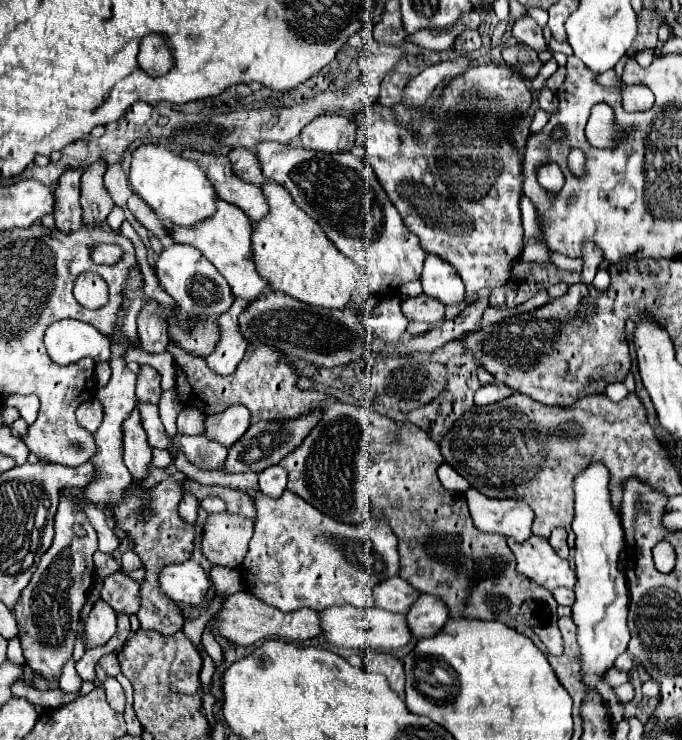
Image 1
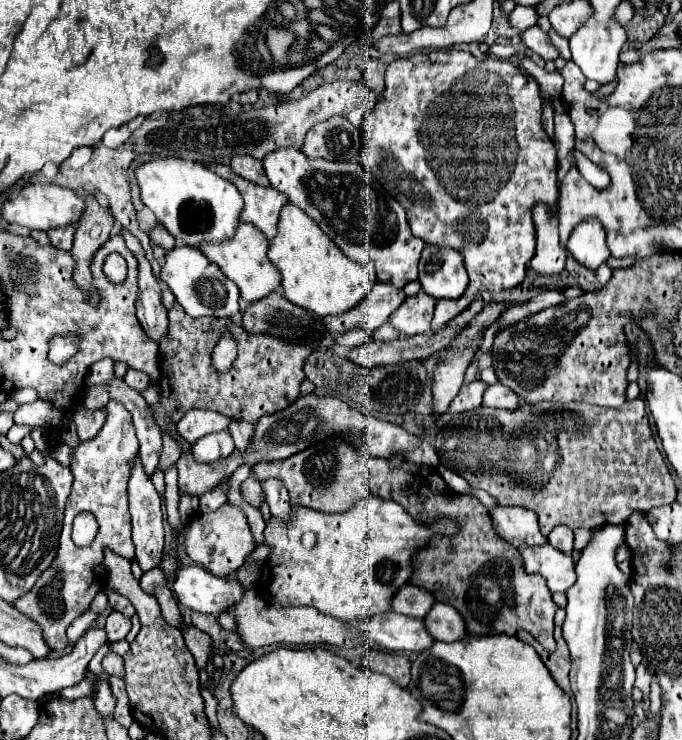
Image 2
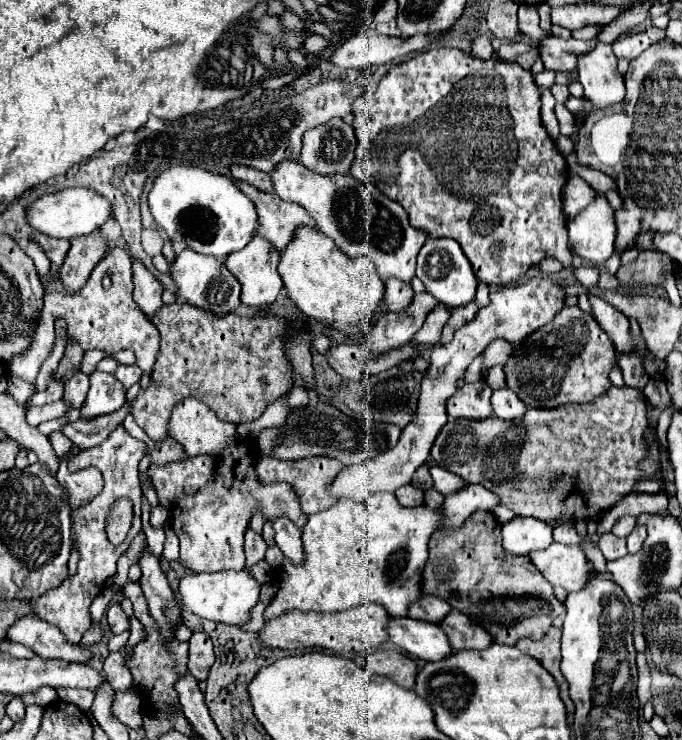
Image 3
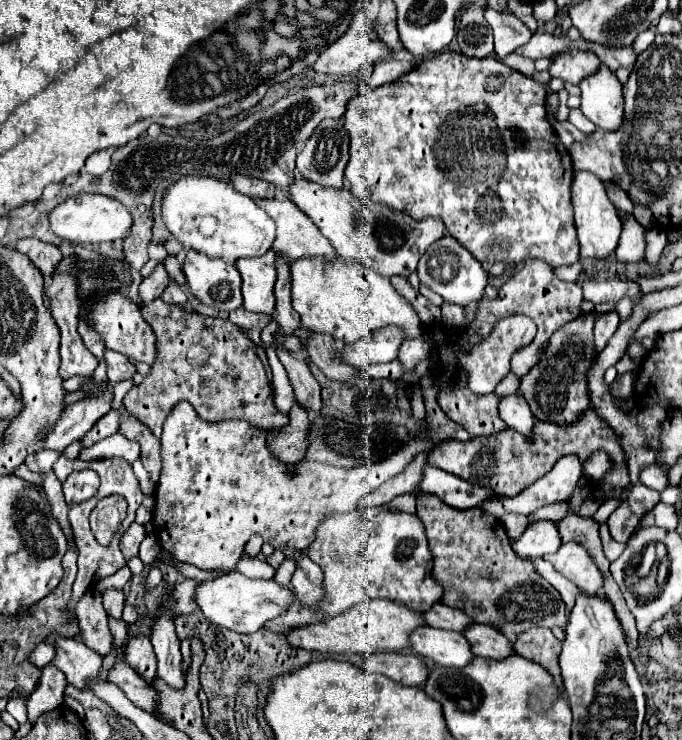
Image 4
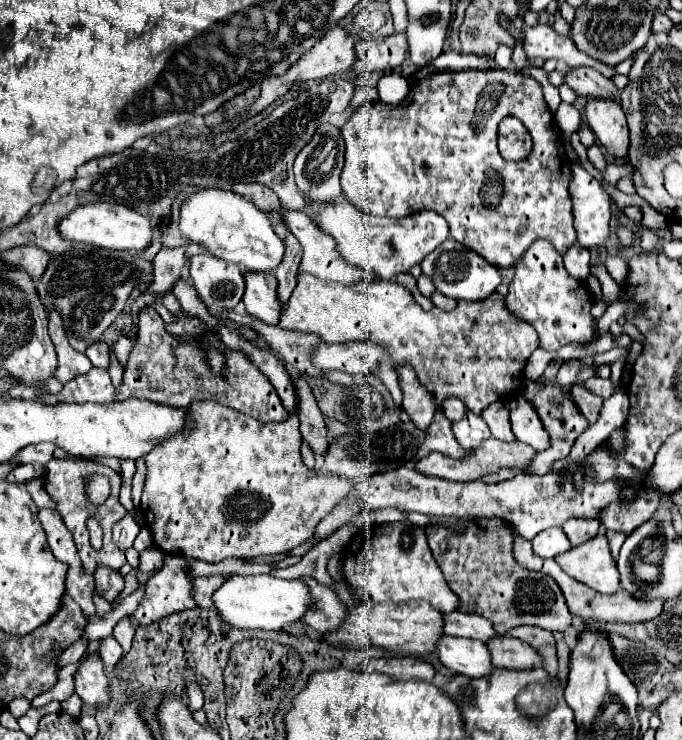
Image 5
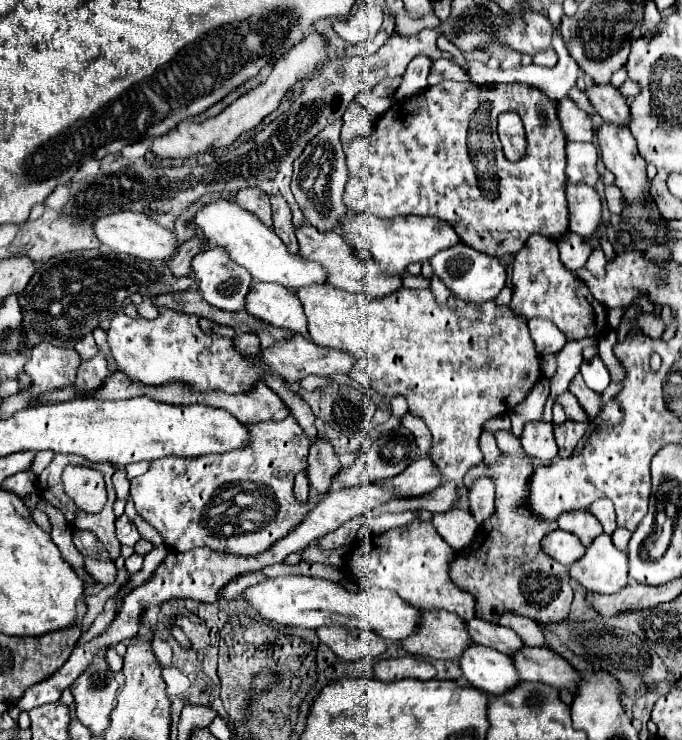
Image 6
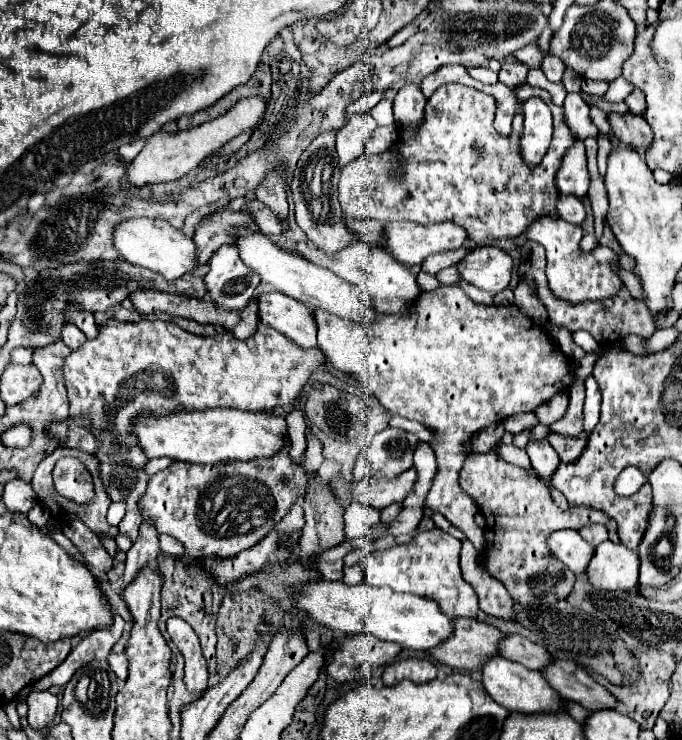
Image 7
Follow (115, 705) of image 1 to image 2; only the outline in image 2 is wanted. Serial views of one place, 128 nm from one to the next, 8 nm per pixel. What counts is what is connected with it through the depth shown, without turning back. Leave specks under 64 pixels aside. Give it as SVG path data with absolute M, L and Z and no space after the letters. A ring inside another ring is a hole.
M106 680L100 682L100 686L98 686L98 698L95 700L96 710L98 710L100 714L108 716L115 708L115 705L116 698L114 698L114 694L112 694L108 682L106 682Z

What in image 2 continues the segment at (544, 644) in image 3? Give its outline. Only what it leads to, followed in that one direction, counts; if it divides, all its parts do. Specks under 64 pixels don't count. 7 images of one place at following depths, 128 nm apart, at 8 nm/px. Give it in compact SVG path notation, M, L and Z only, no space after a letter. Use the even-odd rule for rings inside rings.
M556 626L556 630L554 630L554 638L556 638L558 648L556 648L556 652L552 652L552 654L546 652L546 650L534 640L534 636L532 636L530 632L518 630L516 636L518 636L520 640L524 640L524 642L528 642L528 644L534 646L534 650L538 652L538 656L542 658L542 662L544 662L546 668L550 670L550 674L552 674L552 678L556 680L556 684L558 684L562 690L566 690L566 694L572 696L570 680L568 680L568 672L570 672L570 652L568 652L568 644L566 644L566 640L564 640L564 636L562 636L562 626Z

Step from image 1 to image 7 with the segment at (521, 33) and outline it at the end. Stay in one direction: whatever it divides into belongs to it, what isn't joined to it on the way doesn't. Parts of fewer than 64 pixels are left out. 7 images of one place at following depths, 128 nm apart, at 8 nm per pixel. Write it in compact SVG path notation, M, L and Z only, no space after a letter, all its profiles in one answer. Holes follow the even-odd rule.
M608 112L608 122L618 140L632 144L632 148L638 148L640 152L648 146L648 140L652 140L652 130L648 122L632 112L628 114Z

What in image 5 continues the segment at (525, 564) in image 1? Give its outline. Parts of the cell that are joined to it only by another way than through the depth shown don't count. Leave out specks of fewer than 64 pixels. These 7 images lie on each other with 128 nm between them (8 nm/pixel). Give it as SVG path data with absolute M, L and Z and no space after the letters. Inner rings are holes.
M601 523L598 538L580 546L572 546L568 552L558 554L554 560L568 576L590 586L592 590L614 594L620 588L620 576L616 572L616 560L610 556L605 533L606 528Z

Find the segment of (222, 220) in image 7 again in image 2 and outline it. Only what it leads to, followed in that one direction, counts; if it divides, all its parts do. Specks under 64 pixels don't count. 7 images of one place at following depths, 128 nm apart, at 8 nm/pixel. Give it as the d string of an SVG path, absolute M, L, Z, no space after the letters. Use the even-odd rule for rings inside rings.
M120 228L120 234L126 240L128 248L134 252L134 256L138 260L138 268L140 268L140 280L138 280L140 296L136 300L136 318L138 318L144 334L150 340L160 342L168 332L168 316L166 316L166 308L162 304L160 286L150 270L150 262L144 258L144 250L142 250L140 242L126 228Z

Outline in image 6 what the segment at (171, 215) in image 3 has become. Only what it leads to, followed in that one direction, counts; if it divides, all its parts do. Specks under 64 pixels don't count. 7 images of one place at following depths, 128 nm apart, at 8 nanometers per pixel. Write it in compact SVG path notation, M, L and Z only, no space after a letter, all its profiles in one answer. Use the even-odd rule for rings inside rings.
M214 200L200 206L194 216L194 226L202 230L202 234L208 236L214 246L224 248L236 264L244 266L252 274L252 278L260 282L278 282L294 290L314 282L326 282L326 272L320 268L320 264L308 264L300 256L290 254L286 244L272 228L262 224L260 218L238 206L234 200Z

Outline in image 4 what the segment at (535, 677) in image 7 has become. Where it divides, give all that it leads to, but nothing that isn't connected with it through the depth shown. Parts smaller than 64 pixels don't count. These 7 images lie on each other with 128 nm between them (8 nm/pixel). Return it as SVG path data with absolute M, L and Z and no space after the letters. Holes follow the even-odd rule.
M424 624L410 634L408 642L416 654L434 660L440 666L462 668L464 664L468 664L468 660L474 658L468 642L460 632L438 630Z

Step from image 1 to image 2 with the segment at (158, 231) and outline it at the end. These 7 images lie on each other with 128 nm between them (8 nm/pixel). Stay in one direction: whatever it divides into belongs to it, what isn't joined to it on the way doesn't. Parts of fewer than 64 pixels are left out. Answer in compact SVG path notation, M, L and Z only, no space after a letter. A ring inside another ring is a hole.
M156 224L152 230L148 230L148 238L152 240L152 244L162 246L164 250L170 250L174 246L174 238L170 236L170 232L162 224Z

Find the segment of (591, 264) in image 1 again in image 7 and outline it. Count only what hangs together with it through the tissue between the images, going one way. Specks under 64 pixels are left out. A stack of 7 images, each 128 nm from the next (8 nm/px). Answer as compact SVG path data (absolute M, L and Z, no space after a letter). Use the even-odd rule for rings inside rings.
M562 194L560 200L558 200L558 214L566 222L572 222L572 224L580 226L584 222L584 218L586 218L586 210L584 210L582 198L578 198L574 194Z

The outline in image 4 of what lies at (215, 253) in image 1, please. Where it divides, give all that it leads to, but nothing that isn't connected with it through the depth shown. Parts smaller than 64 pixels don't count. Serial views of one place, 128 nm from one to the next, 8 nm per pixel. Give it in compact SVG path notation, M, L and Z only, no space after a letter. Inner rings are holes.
M268 250L256 258L240 258L236 260L236 268L242 274L242 296L244 308L250 312L272 314L276 296L276 268L274 268L276 252Z

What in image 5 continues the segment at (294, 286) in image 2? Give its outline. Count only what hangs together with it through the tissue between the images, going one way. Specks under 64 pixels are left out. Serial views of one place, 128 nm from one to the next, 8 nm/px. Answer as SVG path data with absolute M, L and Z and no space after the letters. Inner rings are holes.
M300 272L278 326L318 334L328 344L350 340L382 342L392 356L394 368L408 362L438 406L434 422L425 431L426 440L418 450L418 458L432 452L464 458L468 450L460 448L450 430L450 420L440 412L442 400L446 396L458 396L470 412L480 414L488 404L518 392L524 362L536 350L536 330L528 322L512 316L504 306L504 298L496 292L478 302L460 300L452 312L442 312L438 308L424 312L412 294L394 280L356 282L346 286L322 282L312 274Z

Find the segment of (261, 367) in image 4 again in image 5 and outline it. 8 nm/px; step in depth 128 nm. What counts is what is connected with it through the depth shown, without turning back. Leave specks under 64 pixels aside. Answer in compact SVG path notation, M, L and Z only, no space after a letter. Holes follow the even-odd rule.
M148 304L138 314L138 332L140 336L136 338L136 346L130 352L128 366L124 370L124 382L120 388L116 389L110 384L110 376L106 370L92 368L92 372L84 376L76 376L74 380L64 384L60 394L50 394L48 398L44 398L44 402L56 404L60 400L60 402L86 404L86 402L104 403L142 398L142 400L152 400L154 404L186 408L196 400L212 400L230 406L238 412L244 412L246 416L252 416L264 424L284 422L288 418L288 410L282 406L270 380L252 364L252 360L244 352L226 348L214 330L206 328L200 340L198 336L186 340L172 336L166 330L166 324L160 318L160 314L152 308L152 304ZM210 348L218 348L220 352L224 352L226 364L220 376L216 376L208 364Z

